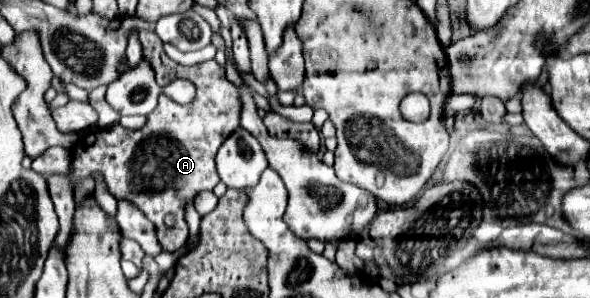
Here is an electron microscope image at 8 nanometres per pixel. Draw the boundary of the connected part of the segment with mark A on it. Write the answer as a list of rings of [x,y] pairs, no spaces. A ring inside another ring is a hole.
[[[140,31],[140,43],[144,47],[144,57],[150,61],[150,65],[156,73],[158,85],[168,85],[174,79],[186,79],[186,81],[194,83],[196,97],[194,97],[192,103],[180,105],[180,103],[174,103],[172,99],[168,99],[162,93],[160,99],[158,99],[158,107],[148,115],[148,123],[142,129],[130,131],[130,129],[124,129],[122,125],[112,125],[112,127],[106,127],[102,131],[90,133],[90,137],[86,137],[82,143],[78,143],[72,151],[74,153],[74,177],[90,177],[92,171],[104,173],[108,191],[116,199],[128,199],[136,207],[140,207],[144,211],[144,215],[156,225],[156,233],[158,233],[158,241],[160,241],[162,249],[174,253],[180,247],[184,247],[186,241],[188,241],[188,227],[186,227],[186,221],[184,221],[184,201],[190,199],[196,193],[200,193],[200,191],[212,191],[220,181],[218,173],[216,173],[214,157],[216,157],[216,151],[220,149],[220,145],[234,133],[234,129],[240,127],[242,101],[240,101],[238,89],[226,79],[226,73],[218,65],[216,59],[206,61],[206,63],[198,63],[198,65],[192,65],[192,67],[174,63],[164,53],[162,41],[158,39],[158,35],[152,33],[152,31]],[[150,159],[154,159],[156,165],[162,165],[162,167],[154,167],[154,171],[160,169],[160,173],[154,173],[154,179],[152,179],[152,175],[144,173],[144,169],[146,169],[144,165]],[[166,215],[174,217],[174,227],[164,225]]]

